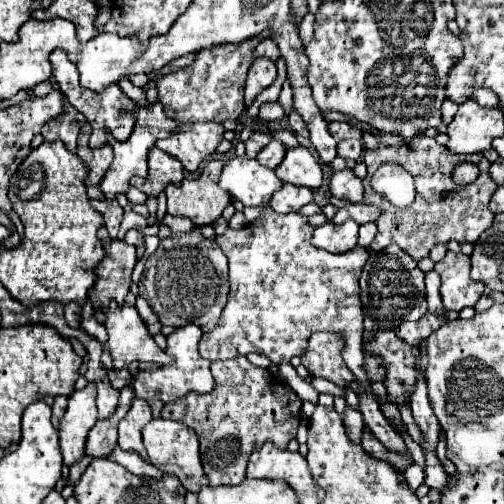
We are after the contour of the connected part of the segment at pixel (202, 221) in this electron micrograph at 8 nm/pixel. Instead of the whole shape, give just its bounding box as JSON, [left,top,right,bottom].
[168,160,232,226]

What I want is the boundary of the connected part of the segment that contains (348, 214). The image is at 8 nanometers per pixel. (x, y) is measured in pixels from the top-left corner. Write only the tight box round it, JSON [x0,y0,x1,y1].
[332,204,380,224]

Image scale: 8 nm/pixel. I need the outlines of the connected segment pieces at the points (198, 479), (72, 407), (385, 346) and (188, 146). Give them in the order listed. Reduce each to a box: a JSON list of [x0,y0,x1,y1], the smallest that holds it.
[[142,418,208,492],[60,384,96,466],[364,330,418,406],[156,122,224,172]]

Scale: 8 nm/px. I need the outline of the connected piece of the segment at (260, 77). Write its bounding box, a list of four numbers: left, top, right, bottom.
[244,58,276,106]

